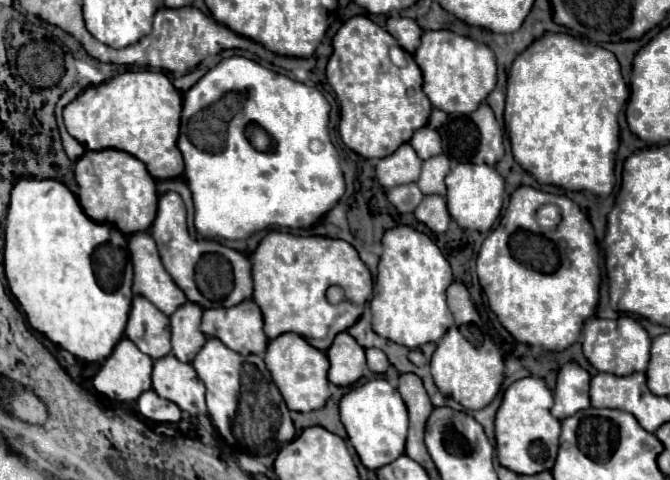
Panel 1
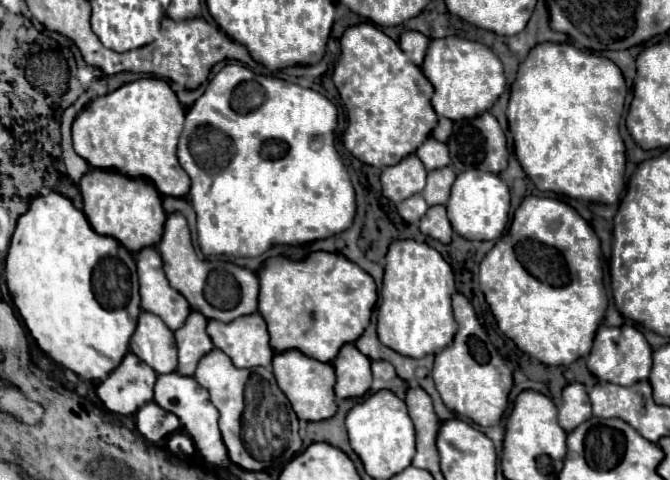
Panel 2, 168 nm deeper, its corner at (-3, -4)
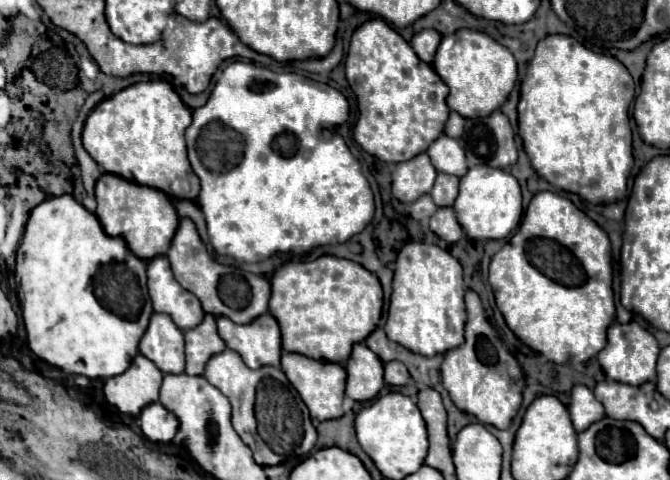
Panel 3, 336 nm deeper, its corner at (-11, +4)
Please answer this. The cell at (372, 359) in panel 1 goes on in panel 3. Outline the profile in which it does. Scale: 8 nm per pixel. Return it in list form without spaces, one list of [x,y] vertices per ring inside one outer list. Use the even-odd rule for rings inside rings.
[[[401,361],[385,363],[385,383],[389,385],[405,385],[409,379],[409,371]]]

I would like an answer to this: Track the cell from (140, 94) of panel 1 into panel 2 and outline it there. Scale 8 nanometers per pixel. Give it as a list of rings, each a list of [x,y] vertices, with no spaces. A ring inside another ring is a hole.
[[[157,77],[137,79],[117,91],[93,99],[73,123],[73,147],[91,167],[123,171],[133,179],[149,179],[161,195],[185,197],[189,175],[177,161],[177,139],[183,129],[185,109],[167,81]]]

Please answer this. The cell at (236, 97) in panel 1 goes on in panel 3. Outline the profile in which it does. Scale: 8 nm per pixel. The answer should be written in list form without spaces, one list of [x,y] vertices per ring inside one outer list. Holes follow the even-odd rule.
[[[233,61],[223,69],[223,73],[221,73],[219,81],[215,83],[207,103],[193,111],[193,123],[185,131],[189,161],[191,161],[193,171],[201,179],[201,193],[197,197],[197,203],[199,203],[203,215],[205,215],[205,221],[207,221],[209,241],[211,241],[213,249],[219,255],[229,255],[229,257],[233,257],[237,261],[253,263],[253,261],[267,259],[277,251],[307,253],[313,247],[319,247],[319,245],[345,243],[355,233],[361,233],[367,227],[367,223],[373,219],[373,213],[375,213],[371,187],[369,187],[365,175],[361,173],[359,161],[349,153],[349,147],[345,145],[343,137],[333,133],[333,129],[337,125],[345,123],[347,119],[349,119],[349,103],[347,103],[347,99],[337,89],[333,89],[333,87],[329,87],[325,83],[311,81],[311,79],[307,79],[303,75],[297,75],[297,73],[275,73],[275,71],[267,69],[267,67],[257,67],[257,65],[245,63],[245,61]]]

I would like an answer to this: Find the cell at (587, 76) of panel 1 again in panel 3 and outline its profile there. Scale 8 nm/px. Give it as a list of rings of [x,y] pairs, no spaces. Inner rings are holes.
[[[547,35],[541,39],[521,81],[519,99],[519,135],[537,175],[563,191],[581,195],[589,203],[613,203],[625,199],[627,177],[633,167],[629,127],[629,105],[633,97],[633,77],[615,57],[593,53],[569,35]]]

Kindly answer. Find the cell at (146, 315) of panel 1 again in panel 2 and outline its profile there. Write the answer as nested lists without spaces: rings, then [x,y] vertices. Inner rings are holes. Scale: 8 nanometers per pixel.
[[[147,311],[139,315],[139,325],[131,337],[131,353],[143,359],[157,375],[177,369],[177,345],[173,331]]]

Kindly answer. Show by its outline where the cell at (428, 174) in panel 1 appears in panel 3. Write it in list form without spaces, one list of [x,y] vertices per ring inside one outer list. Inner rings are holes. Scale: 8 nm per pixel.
[[[439,173],[431,189],[431,197],[437,207],[451,207],[457,197],[457,189],[459,189],[459,177]]]

